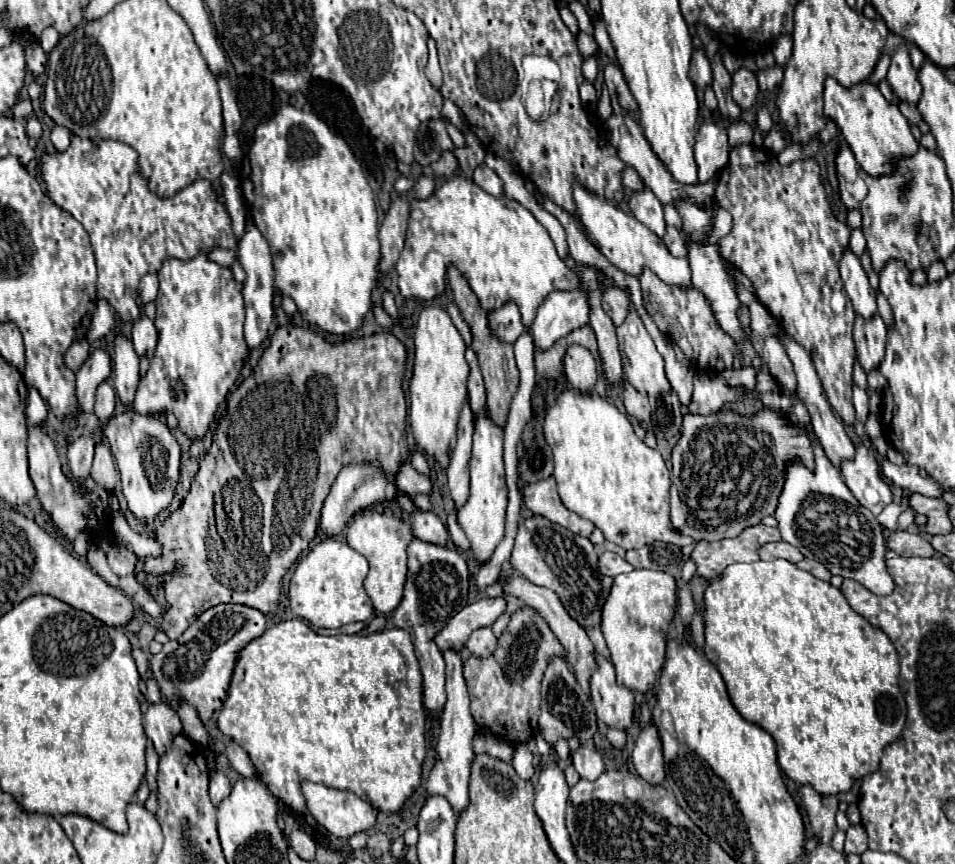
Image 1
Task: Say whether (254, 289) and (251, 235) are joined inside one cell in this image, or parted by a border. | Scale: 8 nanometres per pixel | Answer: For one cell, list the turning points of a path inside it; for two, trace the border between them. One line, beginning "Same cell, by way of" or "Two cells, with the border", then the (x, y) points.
Same cell, by way of (248, 256)

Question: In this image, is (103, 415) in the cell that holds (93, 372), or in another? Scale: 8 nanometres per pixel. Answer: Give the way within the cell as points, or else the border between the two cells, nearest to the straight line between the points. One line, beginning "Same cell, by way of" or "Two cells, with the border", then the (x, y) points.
Two cells, with the border (94, 412), (97, 388), (104, 381), (111, 380)

